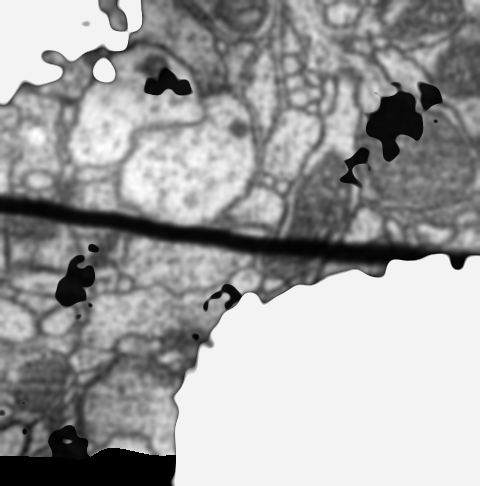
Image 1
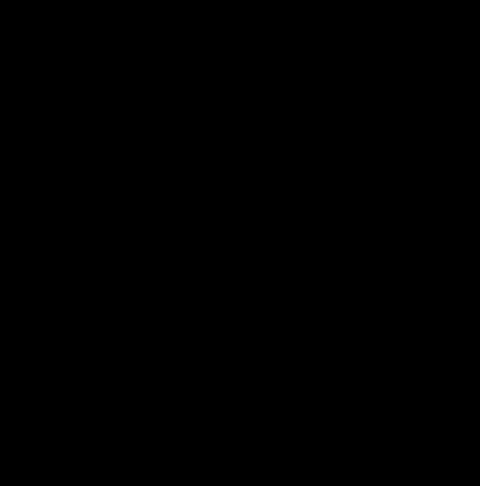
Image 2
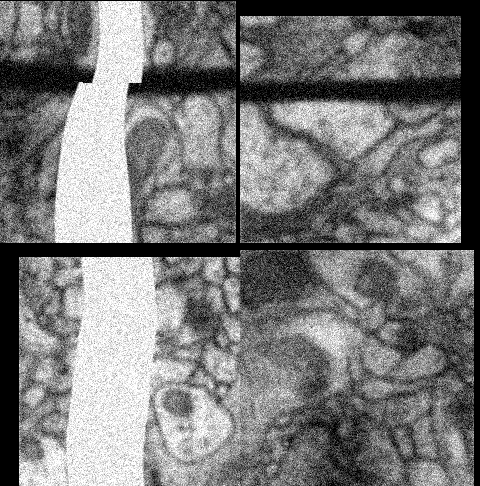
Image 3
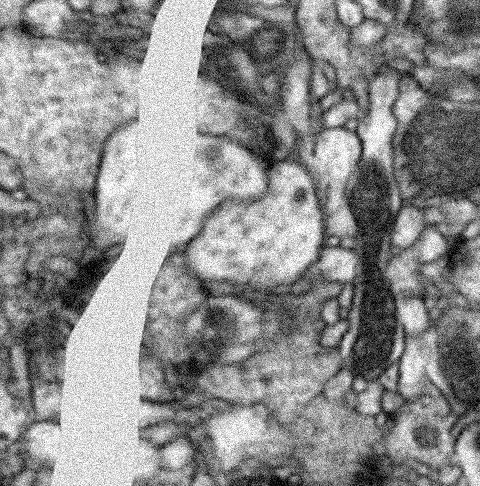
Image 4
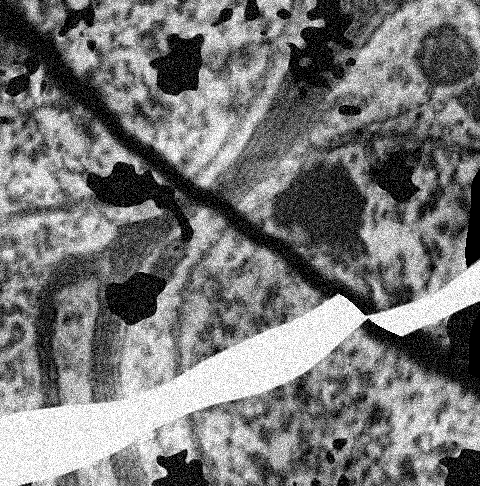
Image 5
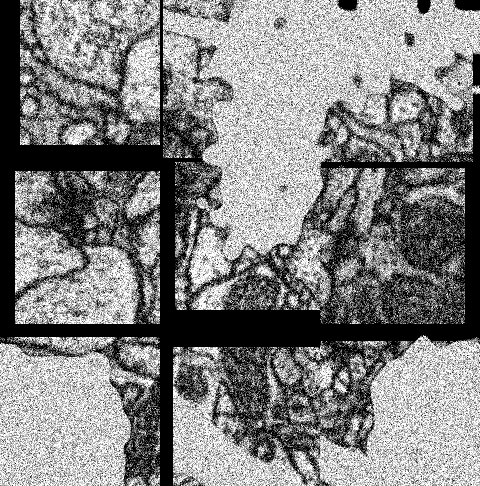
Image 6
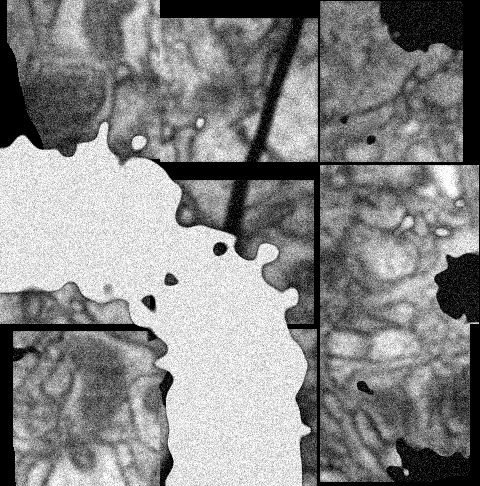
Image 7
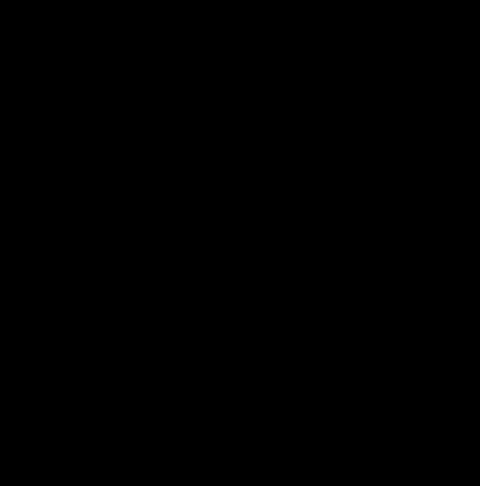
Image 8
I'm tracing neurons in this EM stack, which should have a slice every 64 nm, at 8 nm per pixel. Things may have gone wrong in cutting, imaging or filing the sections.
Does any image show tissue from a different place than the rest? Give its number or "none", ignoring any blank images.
5

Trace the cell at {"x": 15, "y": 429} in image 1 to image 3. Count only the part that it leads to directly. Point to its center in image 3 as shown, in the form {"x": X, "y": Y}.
{"x": 425, "y": 477}

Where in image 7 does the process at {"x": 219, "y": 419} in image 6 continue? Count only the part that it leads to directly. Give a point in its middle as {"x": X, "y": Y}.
{"x": 111, "y": 434}

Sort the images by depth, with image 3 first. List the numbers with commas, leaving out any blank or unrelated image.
3, 7, 6, 4, 1

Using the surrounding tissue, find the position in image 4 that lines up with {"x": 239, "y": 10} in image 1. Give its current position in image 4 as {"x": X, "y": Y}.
{"x": 258, "y": 47}

